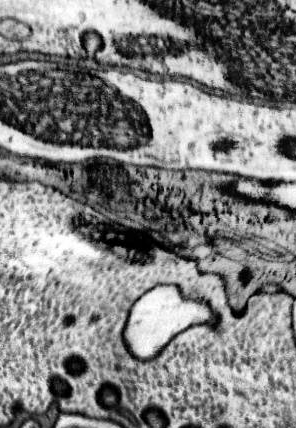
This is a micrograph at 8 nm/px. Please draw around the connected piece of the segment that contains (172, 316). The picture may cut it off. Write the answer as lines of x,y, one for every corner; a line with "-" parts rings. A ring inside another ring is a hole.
162,284
162,286
148,290
132,306
128,326
124,330
124,340
134,356
138,356
140,360
148,360
148,358
154,358
154,354
158,354
168,344
168,340
172,340
178,332
182,332
194,324
202,324
202,322
214,324
214,320
216,320
216,316
210,310
210,306
206,306
204,302
186,300
186,298
182,298
182,294
178,292
176,286

